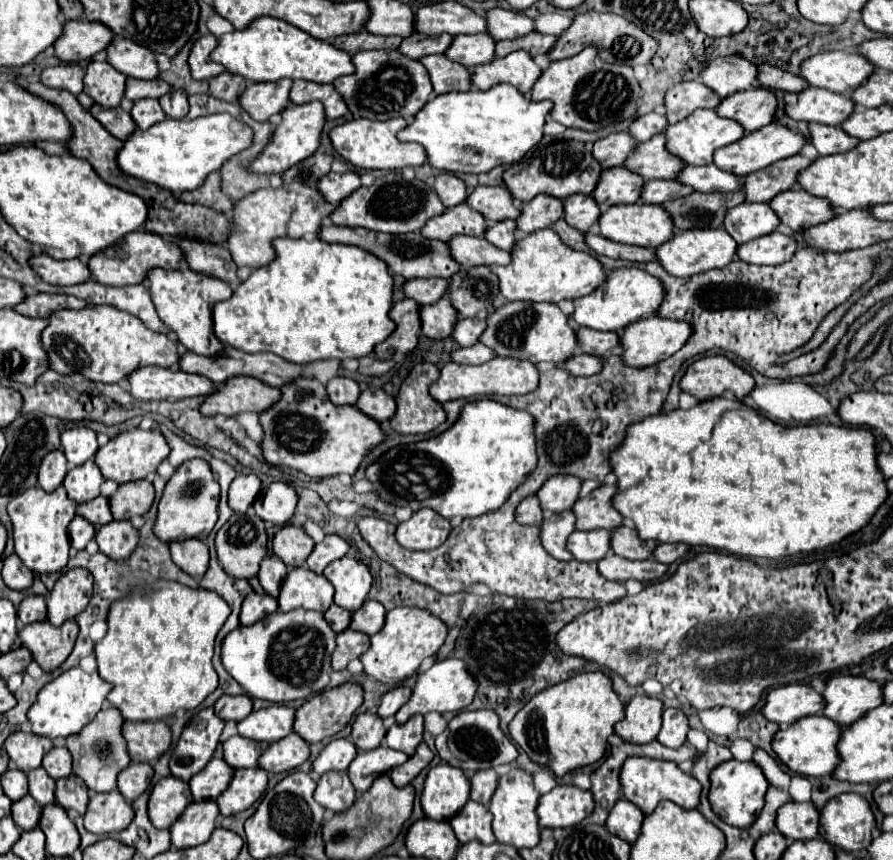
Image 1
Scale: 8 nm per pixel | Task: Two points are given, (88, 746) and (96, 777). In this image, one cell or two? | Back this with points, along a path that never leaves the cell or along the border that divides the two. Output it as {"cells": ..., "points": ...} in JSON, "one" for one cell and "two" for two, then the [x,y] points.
{"cells":"one","points":[[94,762]]}

